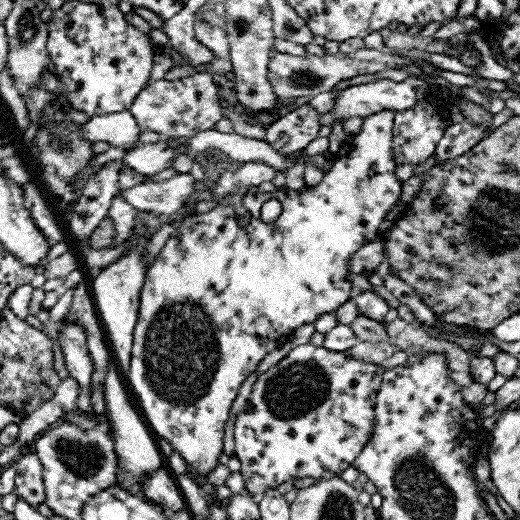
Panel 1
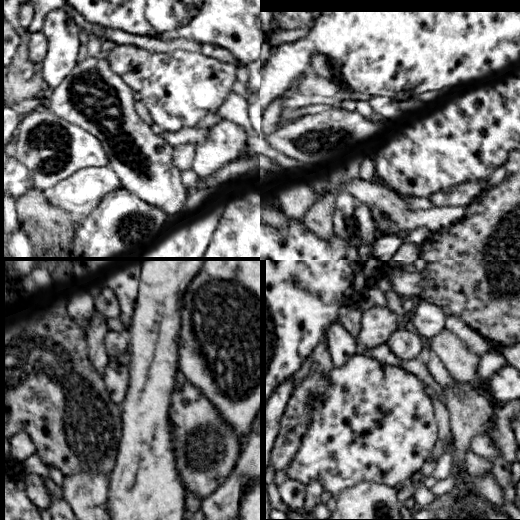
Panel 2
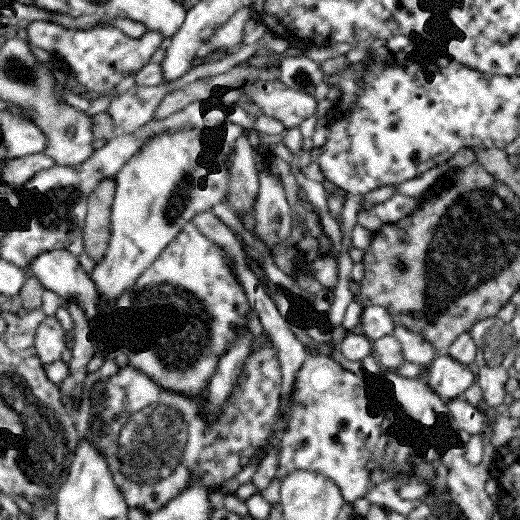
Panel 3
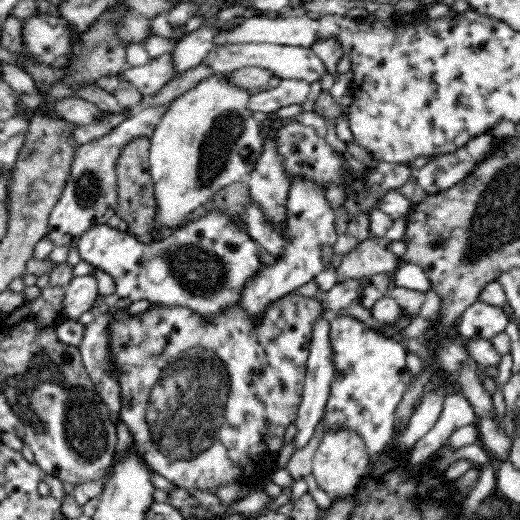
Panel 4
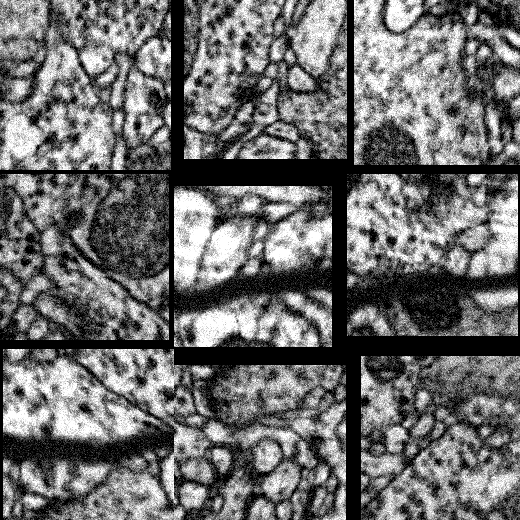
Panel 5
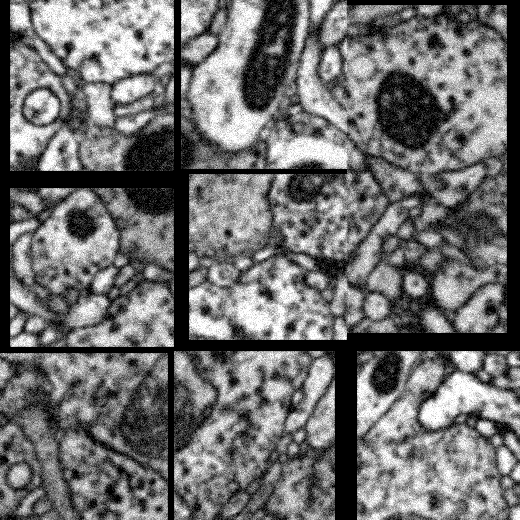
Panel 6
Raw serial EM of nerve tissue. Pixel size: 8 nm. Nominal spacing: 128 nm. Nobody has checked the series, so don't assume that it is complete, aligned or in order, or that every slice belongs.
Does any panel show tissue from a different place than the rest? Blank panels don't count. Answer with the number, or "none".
none

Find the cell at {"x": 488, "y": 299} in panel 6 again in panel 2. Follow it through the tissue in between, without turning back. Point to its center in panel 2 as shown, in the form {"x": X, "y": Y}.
{"x": 508, "y": 385}

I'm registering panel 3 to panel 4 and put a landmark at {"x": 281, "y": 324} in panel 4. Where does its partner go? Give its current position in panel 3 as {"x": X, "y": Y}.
{"x": 256, "y": 363}

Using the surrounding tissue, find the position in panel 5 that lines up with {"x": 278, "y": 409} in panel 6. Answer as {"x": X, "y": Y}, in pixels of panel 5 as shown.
{"x": 263, "y": 29}

